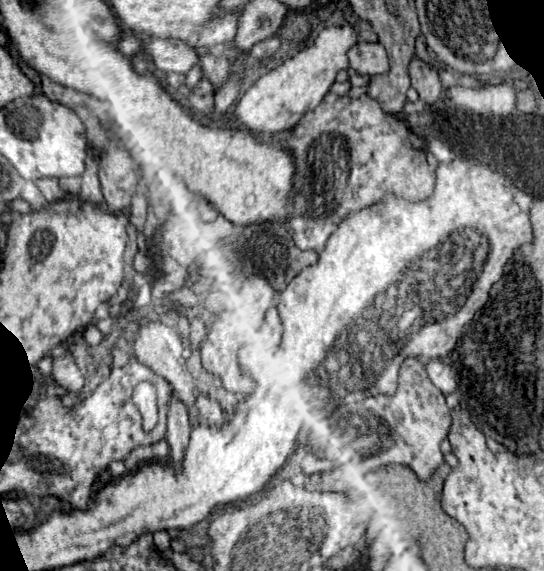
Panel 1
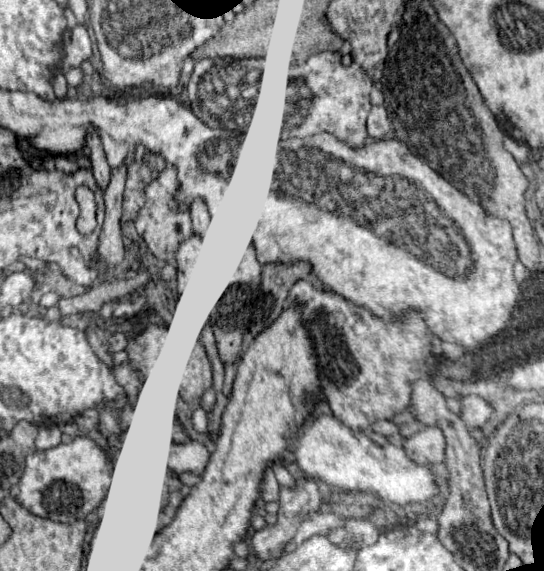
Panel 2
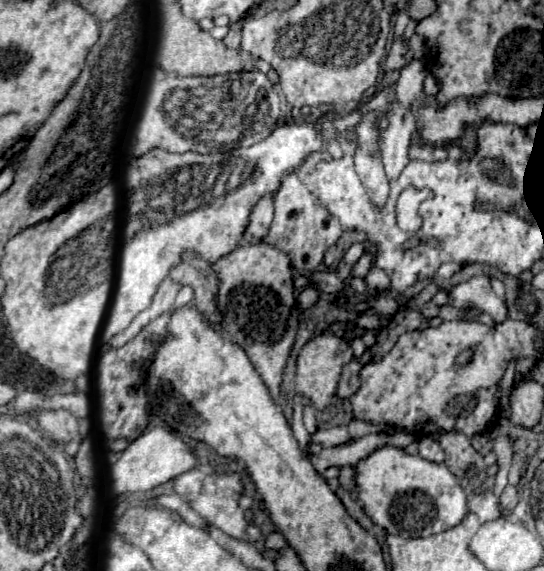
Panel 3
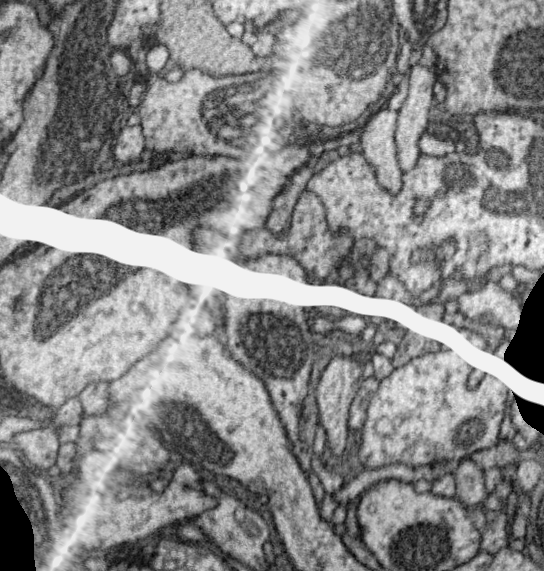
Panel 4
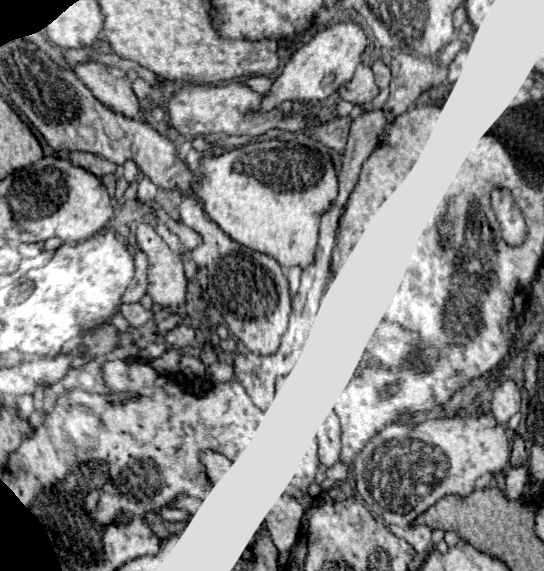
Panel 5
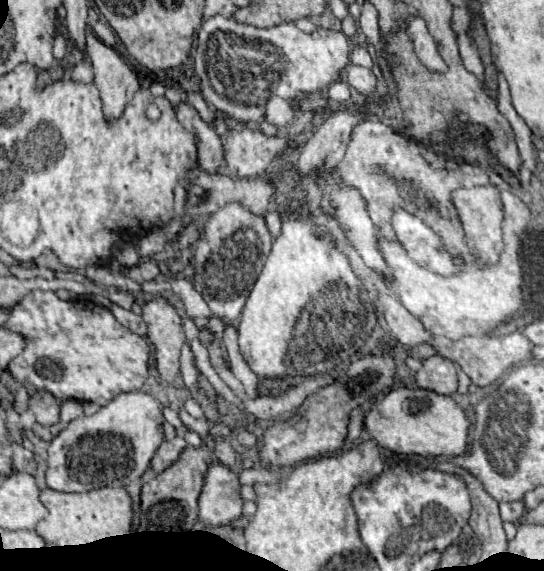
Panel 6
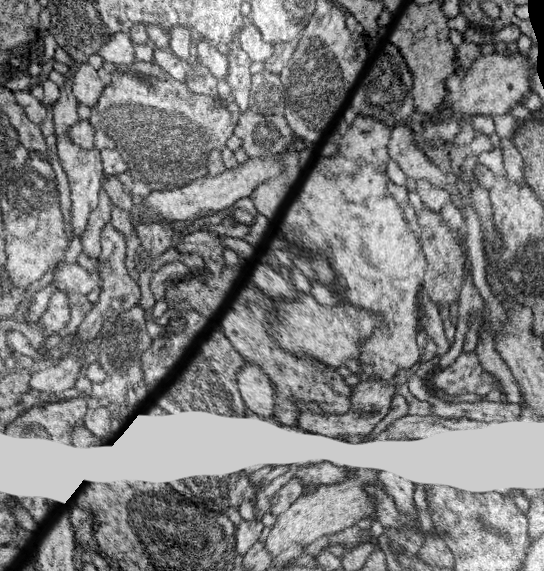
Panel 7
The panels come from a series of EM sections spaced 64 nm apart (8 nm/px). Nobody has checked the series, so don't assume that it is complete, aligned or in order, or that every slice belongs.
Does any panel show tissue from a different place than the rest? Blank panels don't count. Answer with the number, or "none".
7

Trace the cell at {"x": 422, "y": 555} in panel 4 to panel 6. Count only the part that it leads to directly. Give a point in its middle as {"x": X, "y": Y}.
{"x": 114, "y": 448}

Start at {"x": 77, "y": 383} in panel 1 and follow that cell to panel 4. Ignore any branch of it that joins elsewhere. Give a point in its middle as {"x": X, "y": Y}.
{"x": 488, "y": 304}

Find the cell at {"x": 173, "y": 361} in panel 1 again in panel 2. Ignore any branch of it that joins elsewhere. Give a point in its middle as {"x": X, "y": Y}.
{"x": 111, "y": 242}

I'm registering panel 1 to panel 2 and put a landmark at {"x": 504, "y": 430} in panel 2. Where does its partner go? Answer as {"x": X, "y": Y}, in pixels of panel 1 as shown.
{"x": 451, "y": 59}

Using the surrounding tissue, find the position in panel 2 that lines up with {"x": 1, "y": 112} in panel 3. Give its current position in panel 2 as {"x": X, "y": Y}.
{"x": 522, "y": 75}

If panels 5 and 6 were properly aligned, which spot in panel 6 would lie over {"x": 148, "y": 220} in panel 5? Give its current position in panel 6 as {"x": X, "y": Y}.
{"x": 177, "y": 377}

